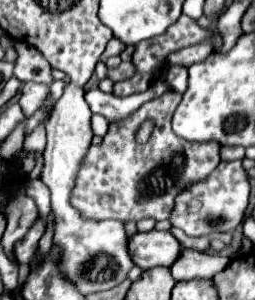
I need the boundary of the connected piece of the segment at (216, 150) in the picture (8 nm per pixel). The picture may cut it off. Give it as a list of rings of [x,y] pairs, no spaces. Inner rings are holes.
[[[168,90],[162,96],[146,102],[142,108],[138,108],[138,112],[134,112],[126,124],[120,126],[110,126],[108,134],[102,138],[102,142],[98,146],[90,146],[84,162],[82,162],[82,170],[78,172],[78,182],[72,194],[74,206],[78,210],[82,210],[82,214],[86,214],[86,218],[94,218],[94,220],[142,220],[142,218],[154,218],[154,220],[166,220],[170,216],[172,210],[172,202],[174,202],[174,194],[182,188],[188,186],[190,182],[202,180],[206,178],[206,174],[210,174],[210,170],[214,170],[214,166],[218,166],[220,162],[220,144],[218,142],[188,142],[178,138],[172,132],[172,114],[178,106],[178,102],[182,100],[182,94]],[[152,118],[156,122],[154,126],[154,134],[150,136],[150,142],[146,146],[136,144],[134,142],[134,134],[138,130],[138,126]]]

